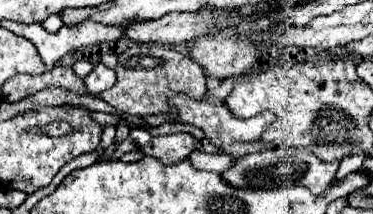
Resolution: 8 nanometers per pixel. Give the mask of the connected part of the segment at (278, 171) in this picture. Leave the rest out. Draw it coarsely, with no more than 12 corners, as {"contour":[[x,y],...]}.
{"contour":[[287,147],[235,159],[235,189],[303,185],[323,193],[339,161]]}

